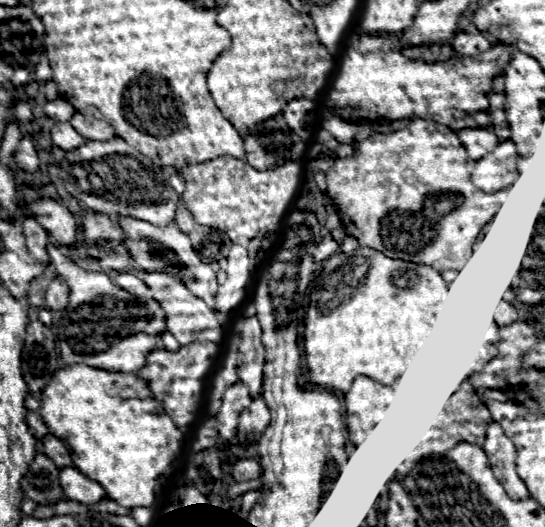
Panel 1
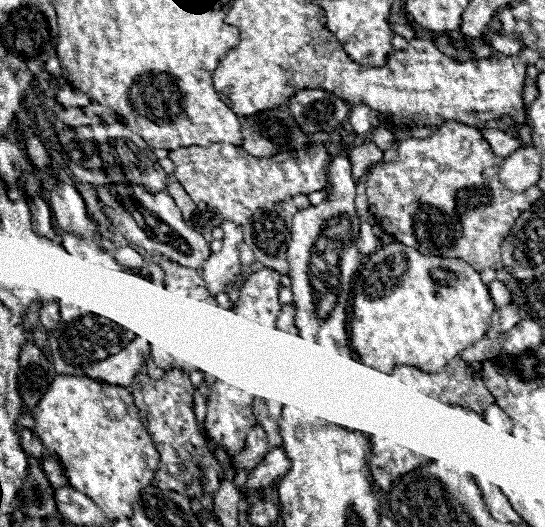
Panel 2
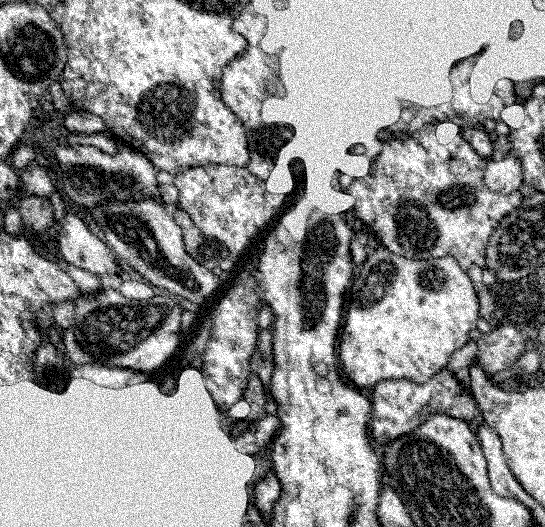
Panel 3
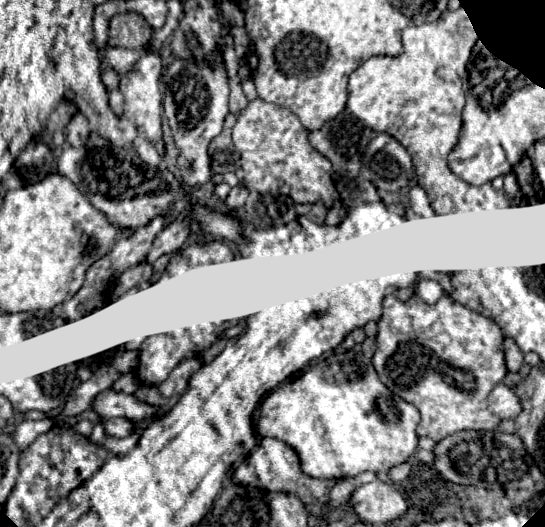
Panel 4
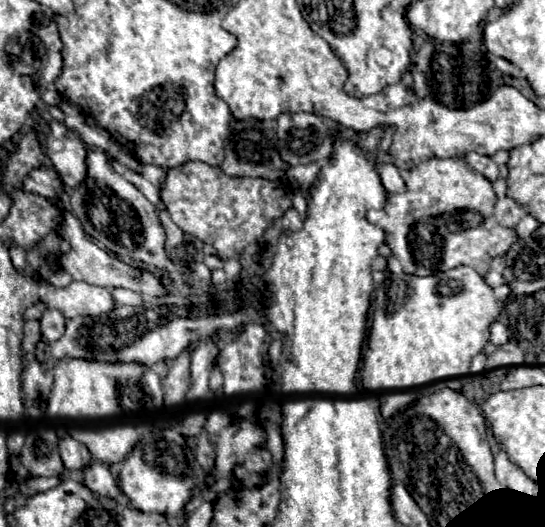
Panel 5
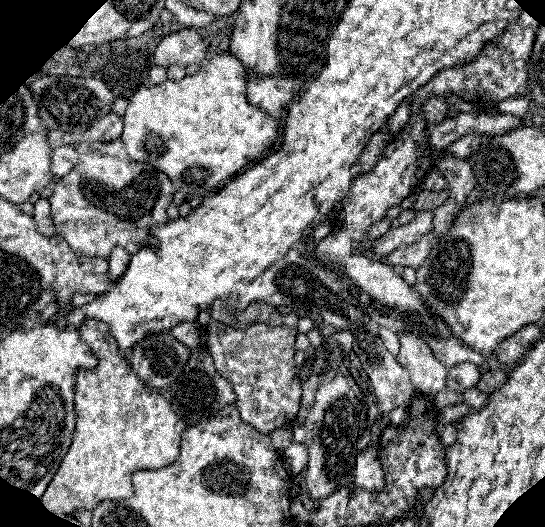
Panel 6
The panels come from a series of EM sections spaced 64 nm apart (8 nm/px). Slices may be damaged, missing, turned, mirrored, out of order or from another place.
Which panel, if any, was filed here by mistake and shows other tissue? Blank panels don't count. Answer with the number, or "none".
none

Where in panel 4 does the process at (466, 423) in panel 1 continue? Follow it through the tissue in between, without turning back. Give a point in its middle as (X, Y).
(271, 466)

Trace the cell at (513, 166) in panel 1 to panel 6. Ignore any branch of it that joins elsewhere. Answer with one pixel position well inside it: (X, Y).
(62, 160)

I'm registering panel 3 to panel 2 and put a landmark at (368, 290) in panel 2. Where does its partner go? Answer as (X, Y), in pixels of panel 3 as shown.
(354, 305)

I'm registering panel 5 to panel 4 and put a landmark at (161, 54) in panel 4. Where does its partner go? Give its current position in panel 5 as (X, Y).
(66, 212)

